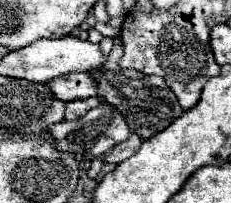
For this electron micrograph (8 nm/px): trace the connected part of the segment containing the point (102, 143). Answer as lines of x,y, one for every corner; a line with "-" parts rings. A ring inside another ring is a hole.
102,102
100,106
96,106
84,118
78,118
74,122
70,122
70,120
58,122
58,124
50,126
48,132
58,142
58,150
62,150
62,152
74,152
74,154
92,154
92,156
100,156
100,154
112,150
116,144
124,142
130,136
130,128
128,128
126,120
108,102

